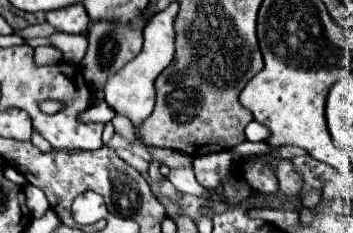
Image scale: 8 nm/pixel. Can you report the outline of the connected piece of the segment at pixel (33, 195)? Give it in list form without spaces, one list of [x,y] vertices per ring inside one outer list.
[[[26,185],[26,187],[24,187],[24,193],[26,193],[26,205],[28,205],[32,217],[42,217],[42,215],[50,209],[46,195],[44,195],[38,187]]]

